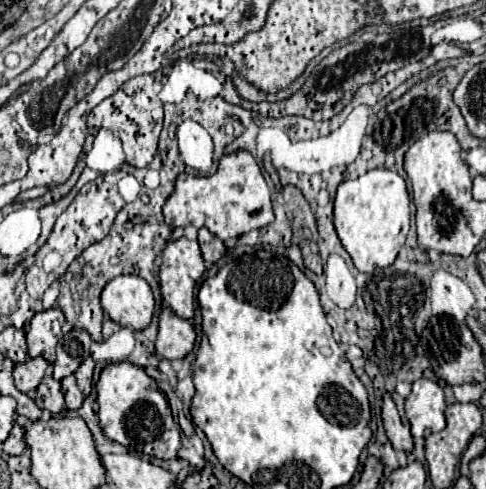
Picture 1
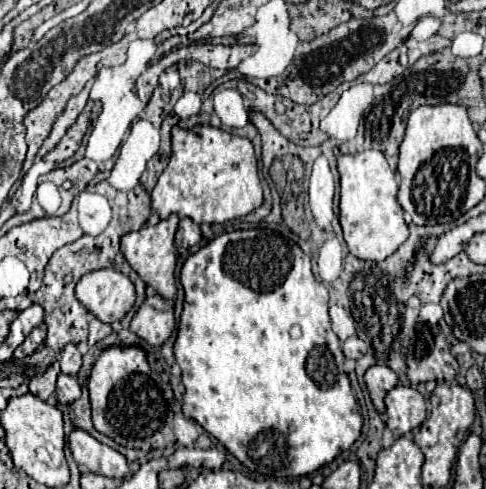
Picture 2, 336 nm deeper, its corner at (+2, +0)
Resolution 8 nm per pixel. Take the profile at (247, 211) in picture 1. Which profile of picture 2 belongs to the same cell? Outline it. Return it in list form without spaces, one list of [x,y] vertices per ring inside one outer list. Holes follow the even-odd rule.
[[[213,126],[193,130],[173,128],[173,152],[167,168],[151,192],[151,208],[163,220],[169,214],[191,218],[197,224],[225,224],[251,214],[263,204],[263,188],[251,140]]]

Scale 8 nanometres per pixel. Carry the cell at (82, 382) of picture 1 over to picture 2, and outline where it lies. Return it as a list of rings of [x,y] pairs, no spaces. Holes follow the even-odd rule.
[[[67,344],[67,348],[61,350],[59,364],[61,364],[61,372],[63,372],[63,374],[75,376],[75,374],[81,370],[83,360],[81,360],[81,352],[77,350],[75,344]]]

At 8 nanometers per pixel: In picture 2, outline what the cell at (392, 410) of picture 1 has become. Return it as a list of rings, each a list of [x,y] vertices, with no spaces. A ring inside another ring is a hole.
[[[371,366],[365,372],[365,384],[369,390],[369,396],[377,408],[379,414],[385,412],[385,394],[397,386],[397,376],[387,366]]]

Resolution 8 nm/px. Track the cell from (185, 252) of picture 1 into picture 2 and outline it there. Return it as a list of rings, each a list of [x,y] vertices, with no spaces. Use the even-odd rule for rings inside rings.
[[[169,216],[167,220],[161,220],[157,226],[143,226],[139,232],[125,234],[121,240],[121,250],[131,268],[139,274],[139,278],[155,288],[159,296],[165,300],[173,300],[177,296],[177,284],[175,284],[175,264],[177,264],[177,248],[175,248],[175,232],[179,226],[179,216]]]

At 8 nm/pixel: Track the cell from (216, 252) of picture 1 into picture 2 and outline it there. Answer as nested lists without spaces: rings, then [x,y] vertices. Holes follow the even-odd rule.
[[[181,220],[175,234],[175,244],[181,248],[191,248],[199,242],[201,242],[201,228],[193,220]]]

